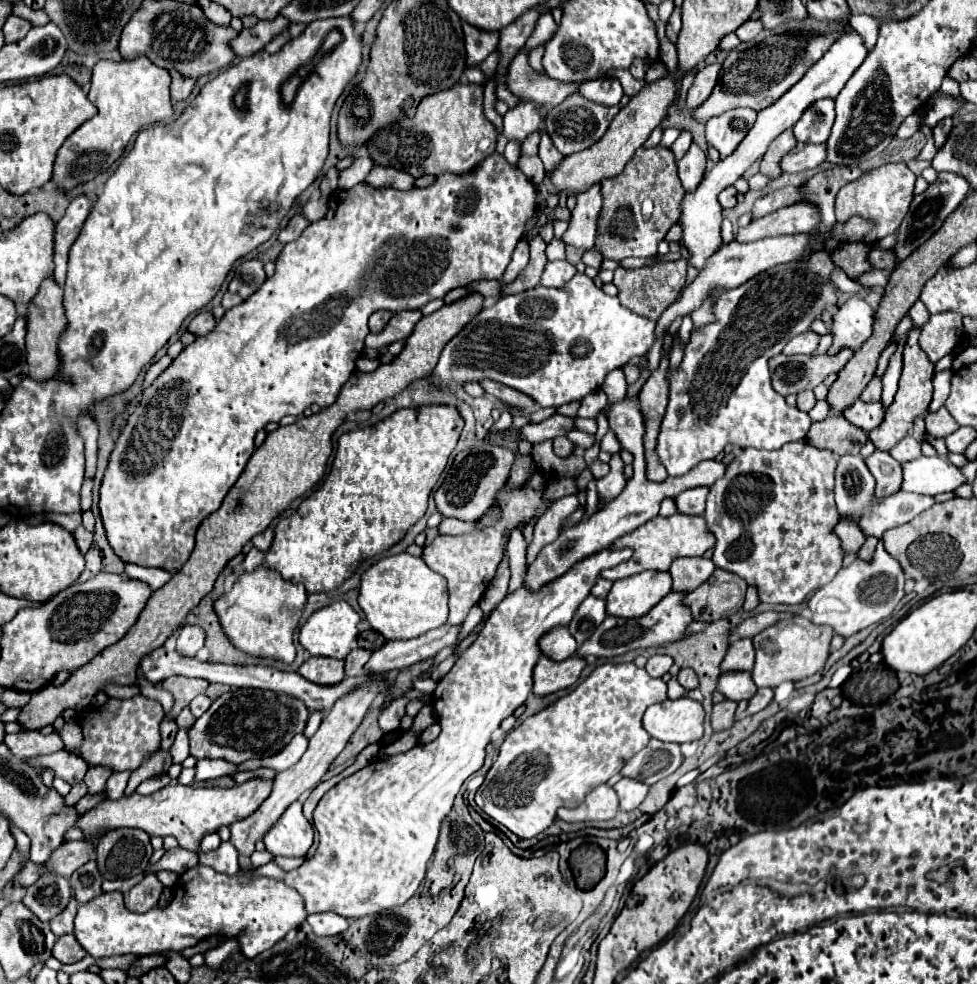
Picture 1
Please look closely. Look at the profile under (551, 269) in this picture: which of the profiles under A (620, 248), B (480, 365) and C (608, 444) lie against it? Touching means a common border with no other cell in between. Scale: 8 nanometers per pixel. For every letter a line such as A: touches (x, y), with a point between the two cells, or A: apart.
A: apart
B: touches (560, 286)
C: apart

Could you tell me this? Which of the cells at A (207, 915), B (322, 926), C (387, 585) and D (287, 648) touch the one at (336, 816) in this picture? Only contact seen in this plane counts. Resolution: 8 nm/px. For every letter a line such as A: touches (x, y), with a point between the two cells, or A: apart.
A: touches (297, 892)
B: touches (330, 911)
C: apart
D: apart

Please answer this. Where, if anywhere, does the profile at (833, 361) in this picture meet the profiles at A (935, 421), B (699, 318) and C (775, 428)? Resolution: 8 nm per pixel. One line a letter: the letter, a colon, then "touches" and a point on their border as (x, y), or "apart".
A: apart
B: apart
C: touches (770, 377)

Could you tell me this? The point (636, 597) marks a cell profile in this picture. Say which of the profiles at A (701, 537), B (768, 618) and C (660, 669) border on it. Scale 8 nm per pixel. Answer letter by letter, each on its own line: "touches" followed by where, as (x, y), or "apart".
A: touches (641, 572)
B: apart
C: apart

